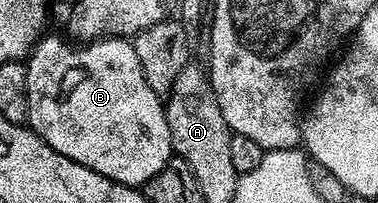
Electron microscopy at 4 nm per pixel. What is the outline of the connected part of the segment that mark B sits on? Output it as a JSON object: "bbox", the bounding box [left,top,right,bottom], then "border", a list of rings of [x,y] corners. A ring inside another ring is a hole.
{"bbox":[27,36,174,187],"border":[[[42,36],[27,58],[28,128],[38,133],[55,151],[59,151],[60,156],[67,155],[67,159],[71,159],[75,163],[83,163],[83,167],[91,167],[91,171],[99,171],[99,175],[103,175],[112,181],[134,187],[144,187],[151,178],[159,175],[159,171],[163,171],[163,167],[168,163],[169,158],[174,156],[174,151],[171,143],[171,131],[167,131],[167,119],[165,118],[162,98],[158,97],[155,91],[151,91],[151,87],[143,75],[143,67],[139,63],[139,55],[135,55],[132,40],[124,37],[104,37],[101,41],[90,41],[77,47],[77,50],[73,50],[72,47],[74,48],[74,46],[64,36],[62,36],[63,38],[49,36]]]}

